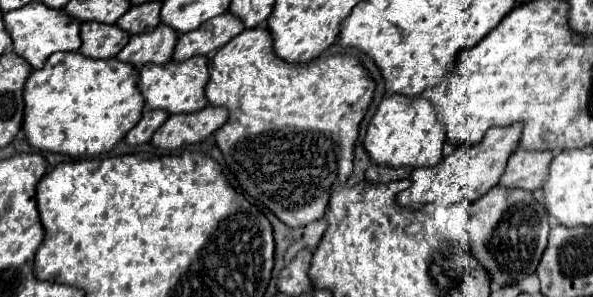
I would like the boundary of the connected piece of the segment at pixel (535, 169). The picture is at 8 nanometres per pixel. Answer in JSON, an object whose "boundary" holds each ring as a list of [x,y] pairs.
{"boundary":[[[517,148],[507,162],[499,184],[509,188],[537,190],[541,188],[545,176],[549,176],[551,160],[553,152],[525,152],[525,148]]]}

